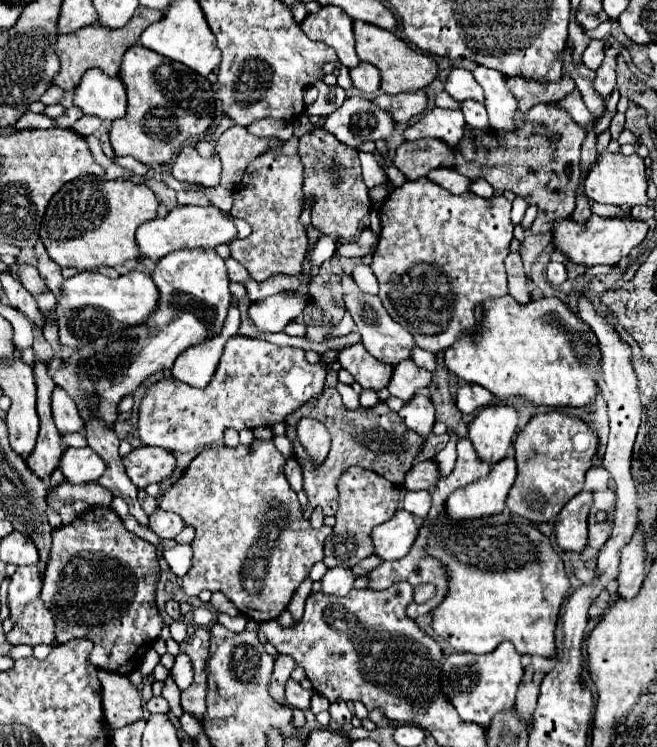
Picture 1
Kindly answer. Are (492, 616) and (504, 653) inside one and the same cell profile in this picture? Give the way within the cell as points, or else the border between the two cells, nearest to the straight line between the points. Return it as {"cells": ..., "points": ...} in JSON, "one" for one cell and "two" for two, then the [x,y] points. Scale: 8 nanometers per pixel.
{"cells":"two","points":[[454,652],[478,655],[489,654],[501,642],[508,640],[514,644],[517,652],[523,656]]}

